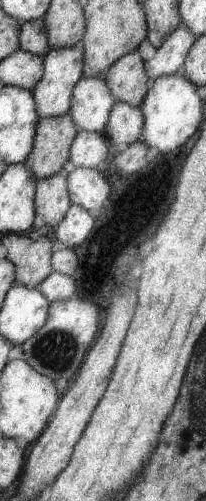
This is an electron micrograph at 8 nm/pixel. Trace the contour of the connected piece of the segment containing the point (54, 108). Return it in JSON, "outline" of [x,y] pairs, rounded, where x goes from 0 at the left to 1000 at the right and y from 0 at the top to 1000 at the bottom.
{"outline":[[[383,86],[340,94],[257,94],[204,116],[214,146],[155,186],[184,208],[184,226],[199,234],[272,234],[325,228],[350,216],[350,186],[413,152],[408,92]]]}

